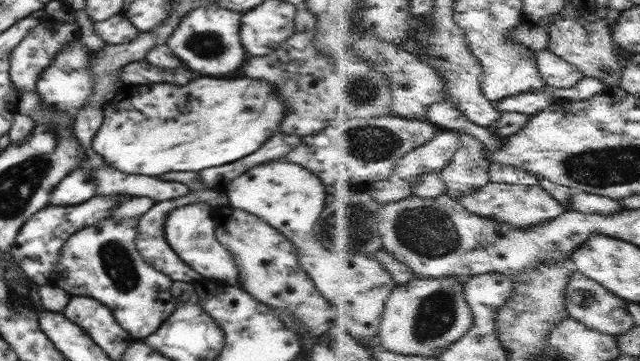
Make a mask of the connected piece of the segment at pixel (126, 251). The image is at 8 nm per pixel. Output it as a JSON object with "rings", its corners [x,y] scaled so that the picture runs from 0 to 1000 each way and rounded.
{"rings":[[[158,609],[152,620],[116,643],[98,673],[92,726],[84,737],[84,784],[111,820],[134,820],[155,831],[175,856],[186,903],[214,939],[239,925],[273,859],[267,825],[267,773],[239,742],[211,681],[208,609]]]}

